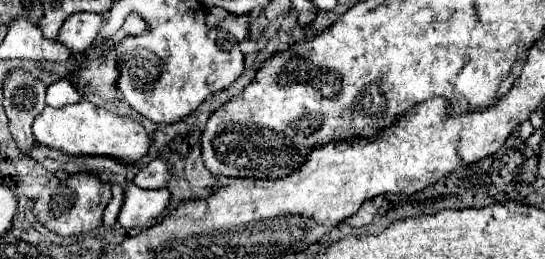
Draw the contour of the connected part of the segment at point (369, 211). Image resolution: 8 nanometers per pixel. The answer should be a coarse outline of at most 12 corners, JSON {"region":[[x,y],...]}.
{"region":[[383,195],[364,201],[358,212],[345,221],[352,227],[364,227],[380,209]]}

